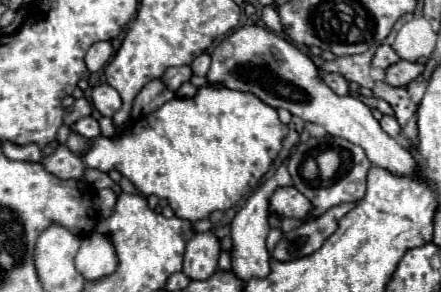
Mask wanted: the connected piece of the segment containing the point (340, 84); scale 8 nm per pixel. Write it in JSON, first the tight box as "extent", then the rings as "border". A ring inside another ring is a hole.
{"extent":[322,72,350,96],"border":[[[326,72],[322,78],[324,78],[326,86],[330,86],[338,96],[346,96],[346,94],[350,92],[348,82],[346,82],[344,76],[338,76],[338,74],[330,74],[330,72]]]}

